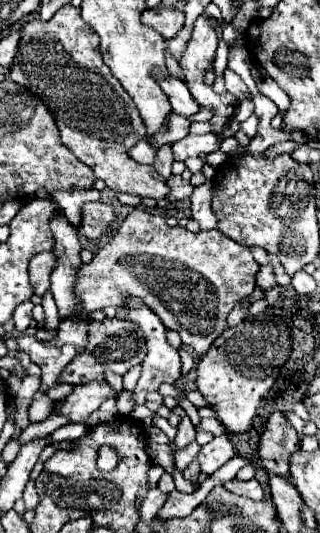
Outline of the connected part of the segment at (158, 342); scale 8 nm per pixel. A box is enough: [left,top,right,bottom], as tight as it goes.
[123,299,183,405]

